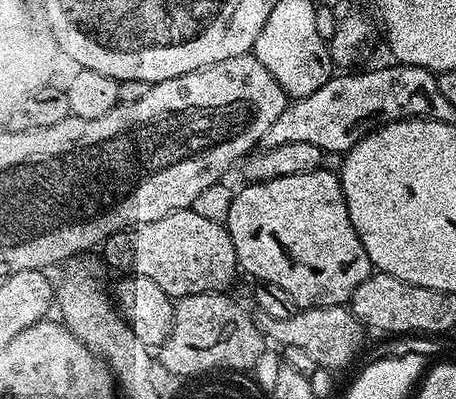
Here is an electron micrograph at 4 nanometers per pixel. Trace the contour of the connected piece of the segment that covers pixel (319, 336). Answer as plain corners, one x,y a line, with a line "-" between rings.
327,305
326,307
314,307
313,309
300,309
290,319
278,319
277,321
269,320
266,325
266,333
269,338
272,337
280,344
280,347
298,347
302,351
306,351
306,355
310,355
310,359
314,359
314,363
324,371
330,371
326,369
344,369
356,356
360,353
360,348
364,345
364,333
366,334
366,326
364,326
357,317
352,314
351,308
345,307
344,305

